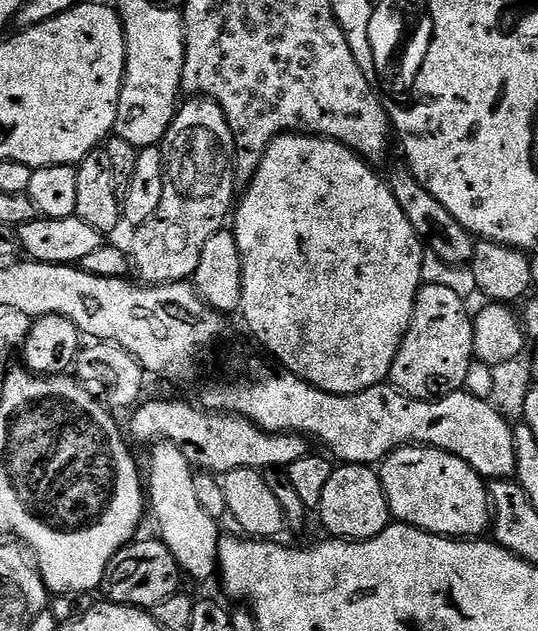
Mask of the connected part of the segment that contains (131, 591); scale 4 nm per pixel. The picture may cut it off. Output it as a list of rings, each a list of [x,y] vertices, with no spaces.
[[[133,540],[131,545],[124,545],[110,559],[106,567],[102,593],[105,593],[107,600],[114,605],[129,605],[135,609],[150,611],[162,599],[170,599],[170,595],[181,592],[180,577],[182,570],[180,564],[174,559],[171,551],[164,546],[163,541]]]

